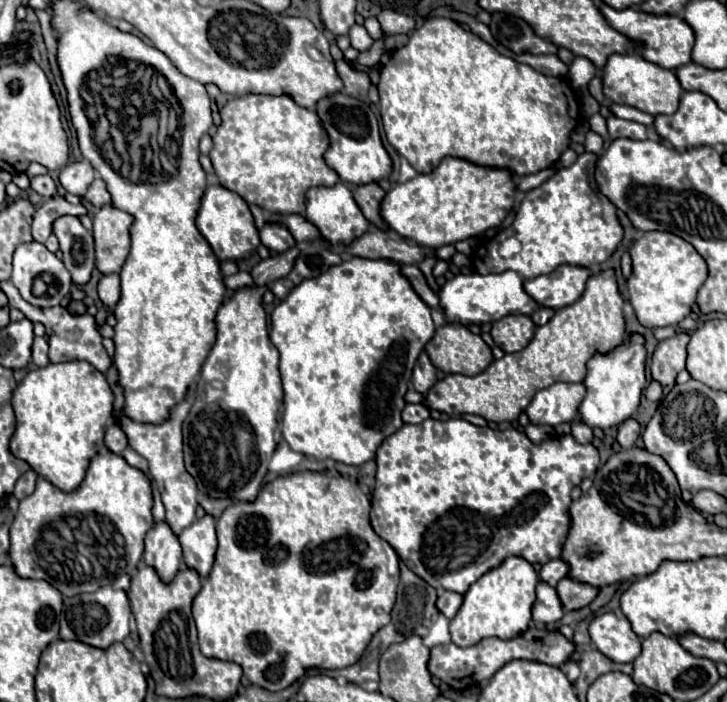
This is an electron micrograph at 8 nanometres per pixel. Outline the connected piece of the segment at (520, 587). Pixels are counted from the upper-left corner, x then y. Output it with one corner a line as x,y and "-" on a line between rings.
510,555
506,557
498,567
490,569
488,573
484,573
476,583
470,585
470,589
464,593
464,601
462,601
462,607
458,609
456,617
450,619
450,635
452,635
452,641
458,645
458,647
468,647
468,645
476,645
480,639
484,637
500,637
500,639
512,639
520,633
524,633
528,629
528,623
532,619
532,603
536,601
536,589
538,585
538,575
534,571
534,567
524,559
524,557
518,557
518,555

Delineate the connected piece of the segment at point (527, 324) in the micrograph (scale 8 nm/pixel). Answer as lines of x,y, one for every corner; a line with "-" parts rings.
508,315
492,323
492,339
504,353
514,353
524,349
534,335
534,321
528,315

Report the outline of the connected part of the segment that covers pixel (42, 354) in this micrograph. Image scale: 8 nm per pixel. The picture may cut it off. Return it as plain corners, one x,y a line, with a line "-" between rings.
34,337
34,345
32,345
32,363
36,367
44,367
48,365
48,343
42,337

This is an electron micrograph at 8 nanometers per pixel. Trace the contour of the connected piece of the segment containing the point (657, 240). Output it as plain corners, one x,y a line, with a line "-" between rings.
646,231
630,249
632,275
628,279
628,297
638,321
644,327
678,325
696,301
698,289
708,277
708,265
692,243
670,231

